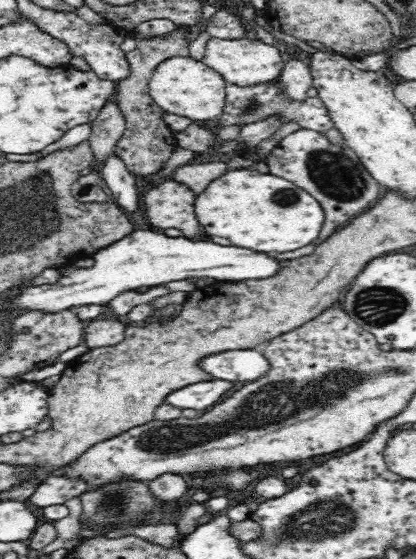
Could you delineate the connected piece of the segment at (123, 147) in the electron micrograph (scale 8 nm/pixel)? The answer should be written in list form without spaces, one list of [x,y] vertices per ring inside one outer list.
[[[180,26],[180,30],[174,30],[170,36],[152,36],[137,40],[136,49],[126,53],[130,76],[118,81],[118,91],[113,97],[125,118],[125,131],[116,143],[115,154],[125,162],[126,168],[132,173],[148,176],[158,173],[178,146],[173,132],[163,119],[162,108],[157,106],[149,94],[149,80],[156,66],[167,58],[190,56],[190,40],[187,40],[183,28],[184,26]]]

